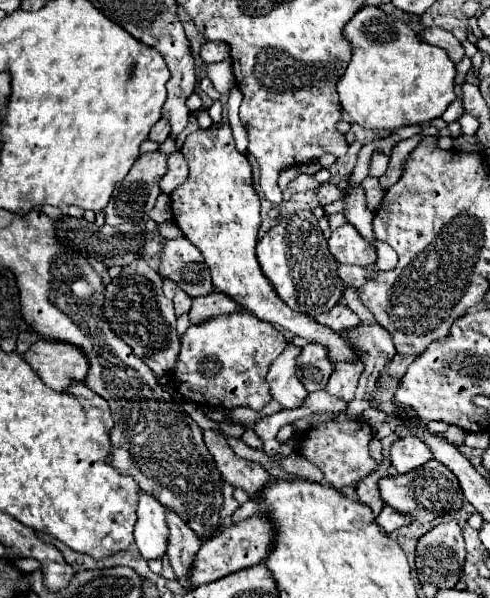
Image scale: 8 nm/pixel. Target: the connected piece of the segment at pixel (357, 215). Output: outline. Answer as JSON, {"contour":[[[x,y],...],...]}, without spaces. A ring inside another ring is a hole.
{"contour":[[[361,187],[355,189],[355,191],[349,195],[349,199],[347,199],[347,203],[345,203],[343,215],[345,215],[347,223],[353,225],[353,227],[361,233],[361,237],[367,239],[367,243],[371,243],[371,245],[375,247],[375,241],[377,241],[377,239],[375,239],[375,231],[373,231],[373,225],[371,225],[373,213],[371,213],[371,211],[367,209],[367,205],[365,205],[365,197],[363,197]]]}

